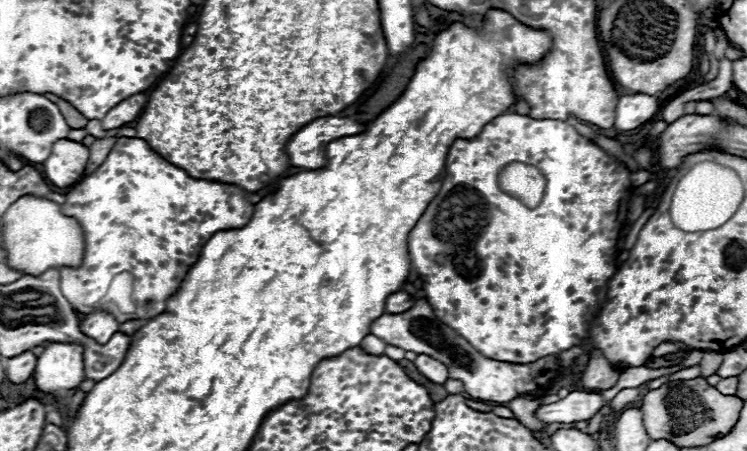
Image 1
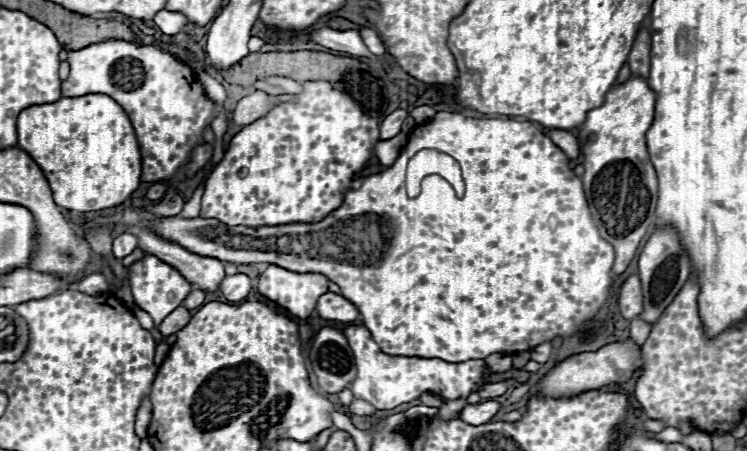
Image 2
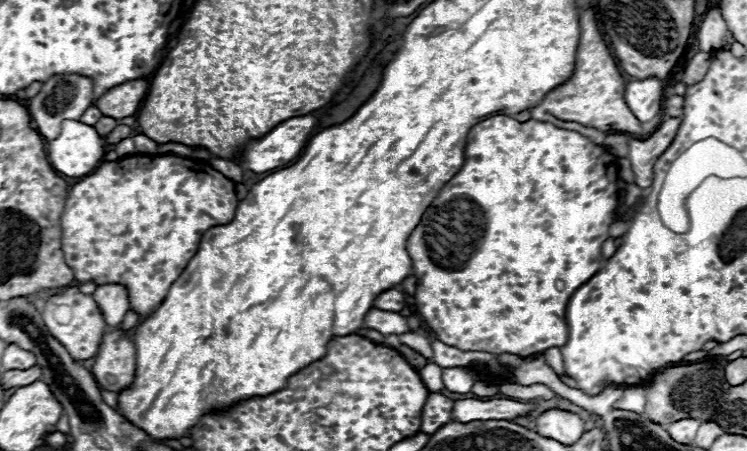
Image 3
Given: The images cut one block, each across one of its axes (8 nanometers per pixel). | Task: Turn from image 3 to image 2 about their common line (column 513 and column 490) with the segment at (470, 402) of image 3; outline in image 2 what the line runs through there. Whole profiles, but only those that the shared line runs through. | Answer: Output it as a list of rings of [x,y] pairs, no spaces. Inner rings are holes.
[[[484,400],[480,404],[468,404],[468,406],[464,406],[460,420],[464,420],[466,424],[472,424],[472,426],[480,426],[480,424],[490,422],[498,410],[500,410],[500,404],[496,400]]]

